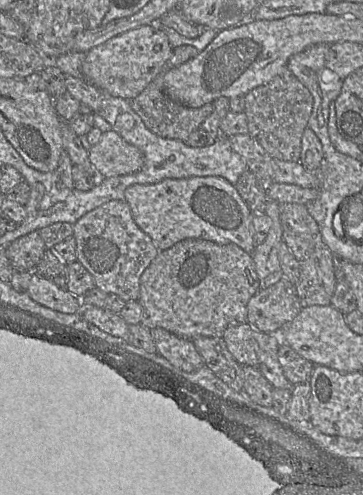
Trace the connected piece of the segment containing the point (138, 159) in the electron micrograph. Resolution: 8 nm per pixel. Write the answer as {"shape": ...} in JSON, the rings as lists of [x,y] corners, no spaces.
{"shape":[[[113,130],[102,132],[99,141],[88,150],[88,158],[99,178],[133,174],[144,165],[144,155]]]}

